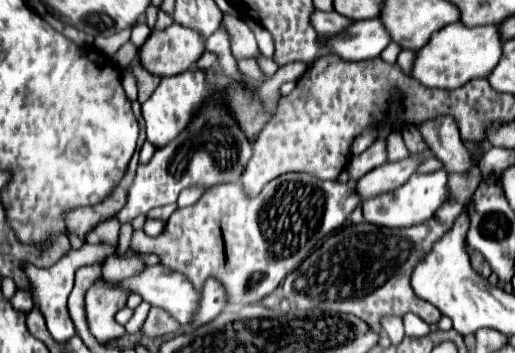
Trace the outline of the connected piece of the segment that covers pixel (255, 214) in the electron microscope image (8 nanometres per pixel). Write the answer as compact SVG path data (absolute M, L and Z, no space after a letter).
M284 174L268 182L258 198L249 198L241 184L210 188L194 206L178 208L160 236L150 238L134 230L130 250L160 256L162 264L182 272L196 288L206 278L218 278L228 292L230 304L260 302L296 270L316 244L344 224L360 204L356 180L320 180L310 174Z

